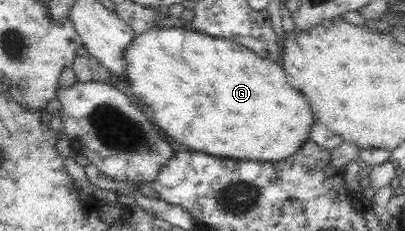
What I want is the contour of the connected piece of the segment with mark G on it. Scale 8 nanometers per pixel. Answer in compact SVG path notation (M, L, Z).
M153 25L145 33L135 37L133 41L126 46L123 53L123 78L129 84L131 89L130 96L142 107L147 106L153 110L153 119L157 125L177 143L187 145L189 149L205 149L203 153L217 157L237 158L249 161L279 161L293 155L297 147L301 147L307 141L309 129L315 124L305 96L295 89L288 80L285 70L267 58L256 55L253 51L234 43L231 40L212 37L208 34L200 33L195 29L186 26L164 27Z

